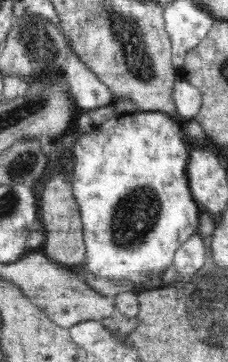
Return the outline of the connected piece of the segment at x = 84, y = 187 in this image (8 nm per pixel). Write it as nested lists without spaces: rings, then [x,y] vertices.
[[[137,110],[133,114],[116,114],[113,118],[105,120],[103,124],[95,125],[96,130],[87,135],[83,135],[72,148],[73,170],[71,170],[70,185],[72,186],[73,196],[76,198],[79,215],[81,215],[83,238],[86,248],[86,266],[89,272],[95,276],[111,281],[129,281],[133,283],[133,288],[141,292],[141,288],[148,289],[147,283],[156,281],[162,277],[162,272],[172,267],[175,252],[197,232],[199,224],[200,208],[193,198],[189,189],[189,179],[187,179],[187,160],[189,160],[189,150],[185,144],[184,133],[176,119],[171,118],[164,112],[143,112]]]

